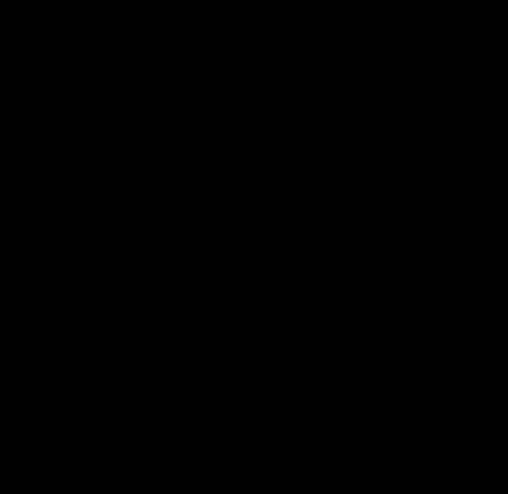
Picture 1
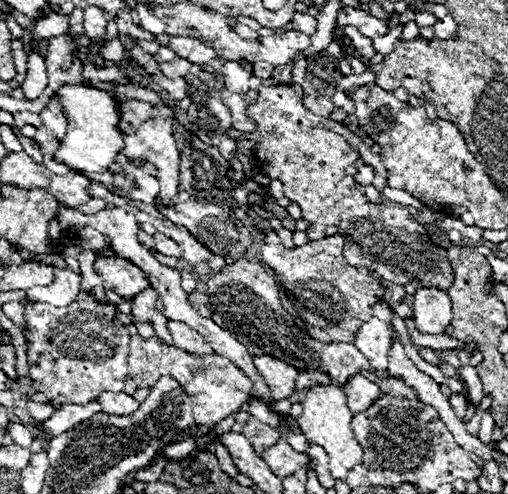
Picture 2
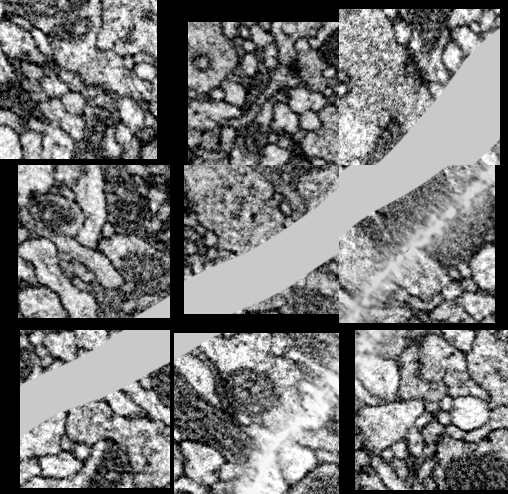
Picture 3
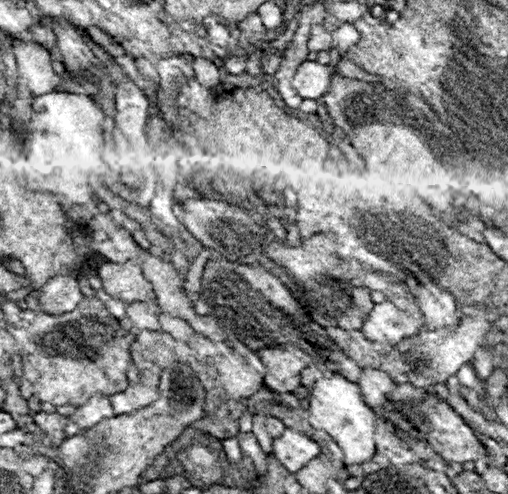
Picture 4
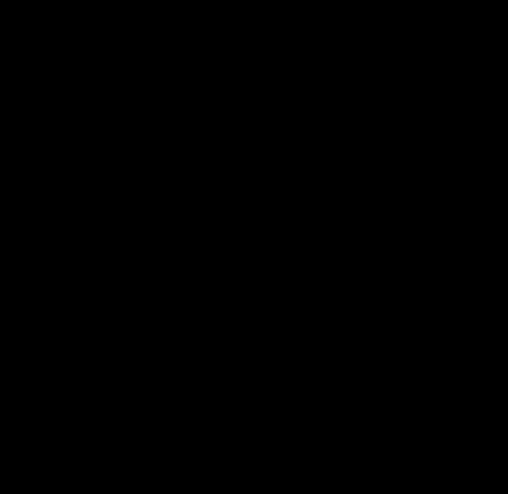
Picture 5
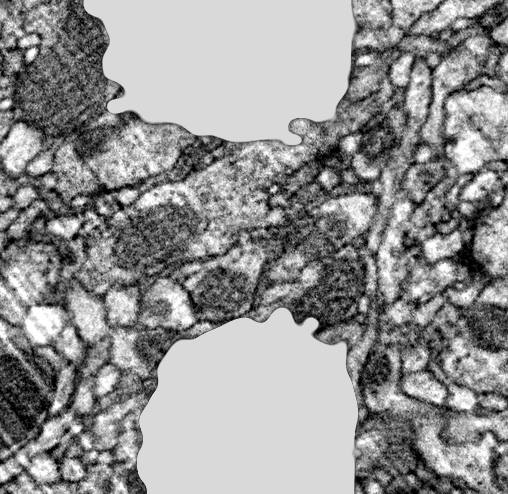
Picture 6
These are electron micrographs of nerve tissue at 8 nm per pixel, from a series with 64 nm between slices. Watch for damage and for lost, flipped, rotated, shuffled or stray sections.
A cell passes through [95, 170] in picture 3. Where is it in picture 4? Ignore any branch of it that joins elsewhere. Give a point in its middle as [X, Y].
[131, 106]

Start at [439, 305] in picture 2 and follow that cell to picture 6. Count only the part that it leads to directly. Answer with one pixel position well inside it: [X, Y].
[121, 308]

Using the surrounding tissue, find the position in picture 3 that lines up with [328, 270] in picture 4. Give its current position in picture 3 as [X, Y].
[259, 368]

